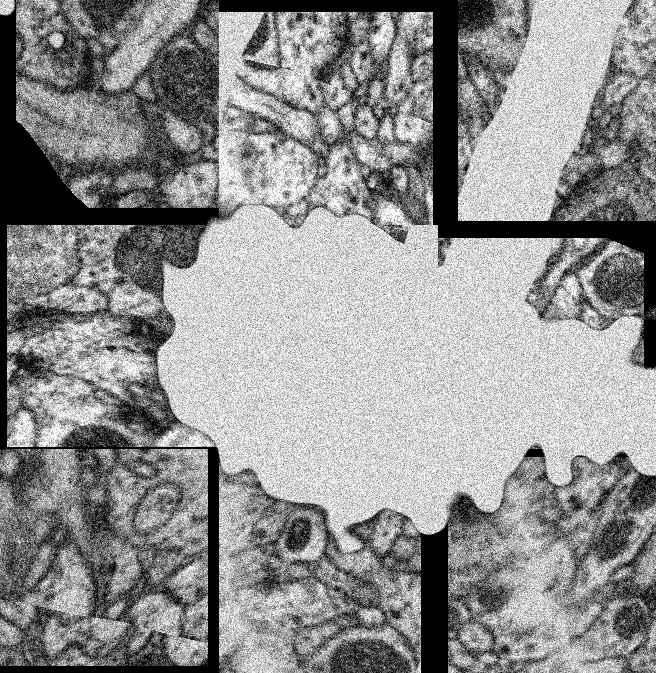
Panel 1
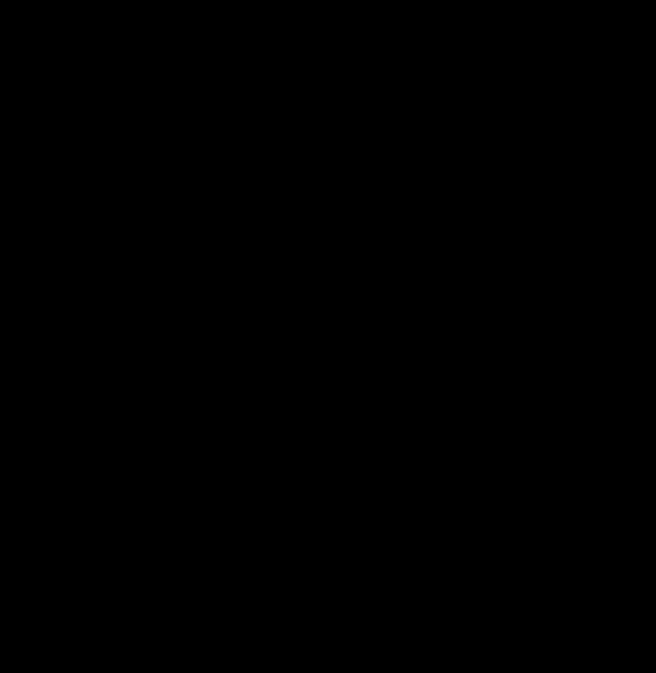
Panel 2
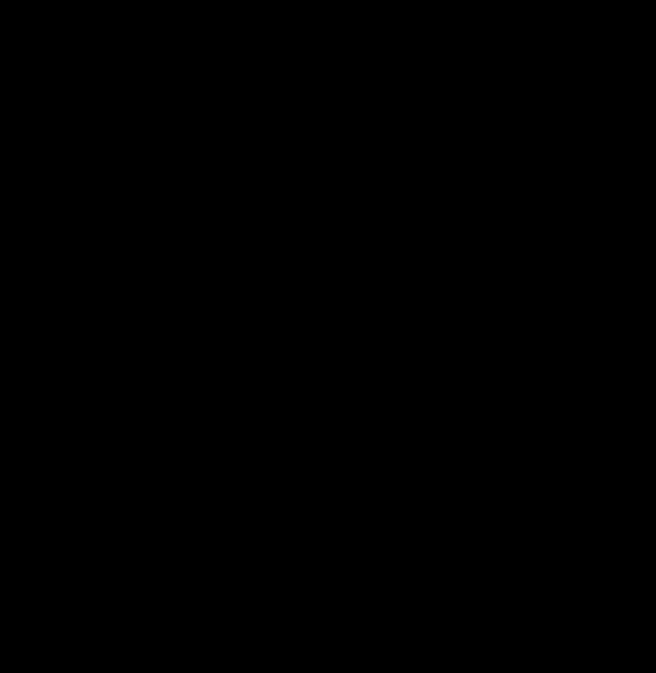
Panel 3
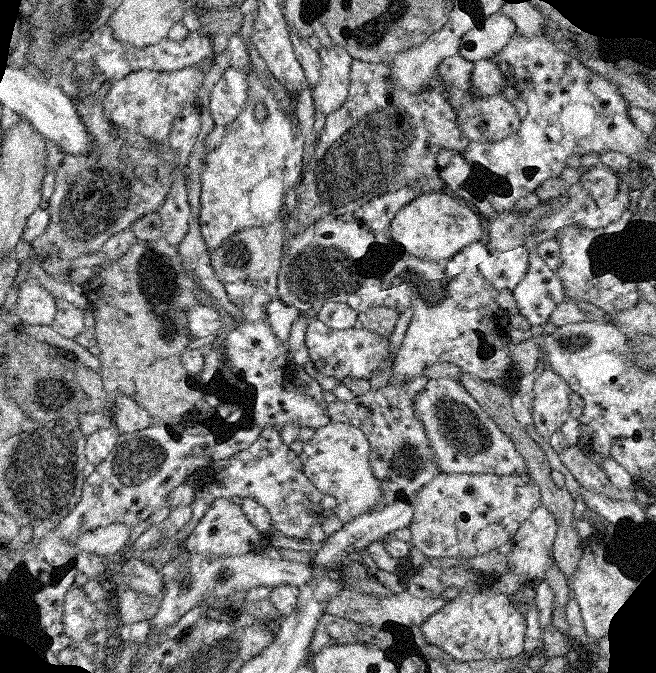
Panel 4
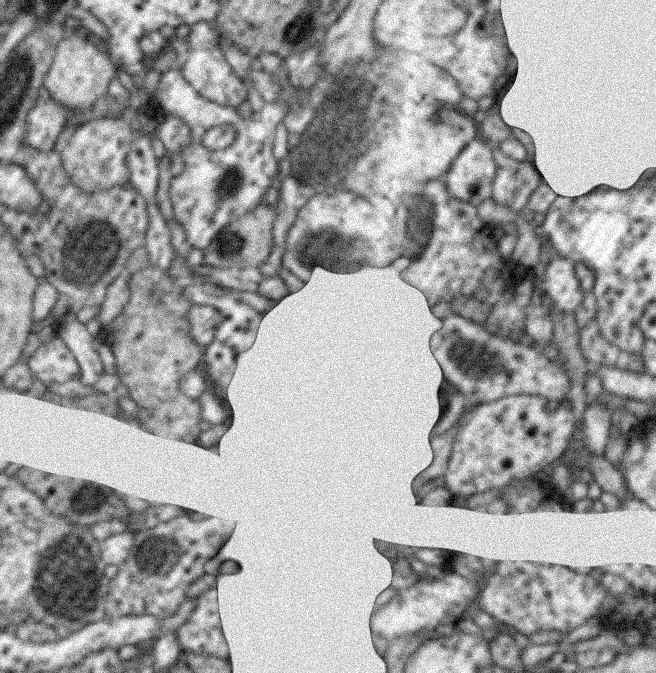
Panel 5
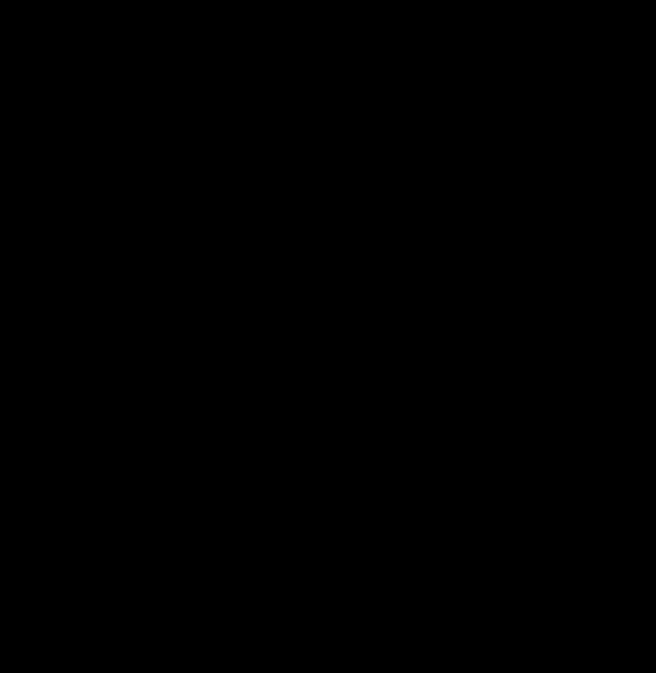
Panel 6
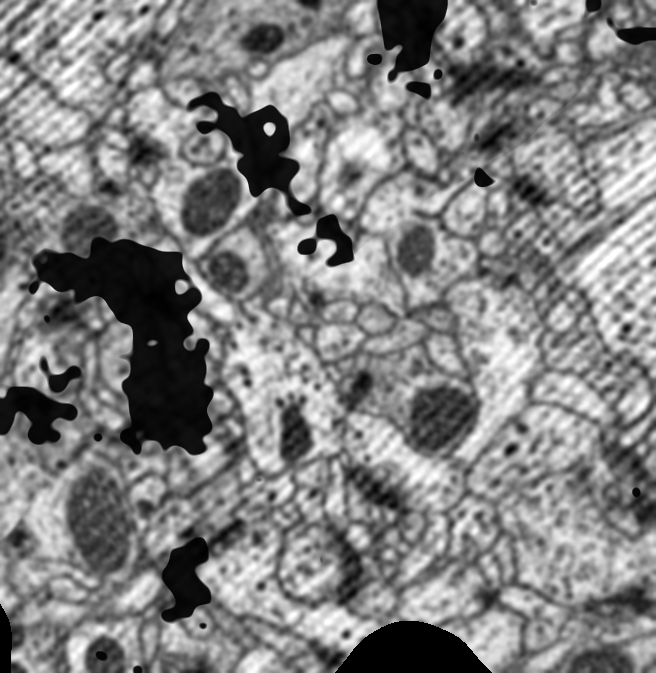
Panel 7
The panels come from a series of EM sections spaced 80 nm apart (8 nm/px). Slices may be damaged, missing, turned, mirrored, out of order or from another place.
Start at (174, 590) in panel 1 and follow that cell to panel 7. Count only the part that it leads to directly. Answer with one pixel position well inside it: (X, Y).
(467, 214)

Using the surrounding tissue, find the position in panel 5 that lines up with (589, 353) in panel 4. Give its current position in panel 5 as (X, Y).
(583, 222)

